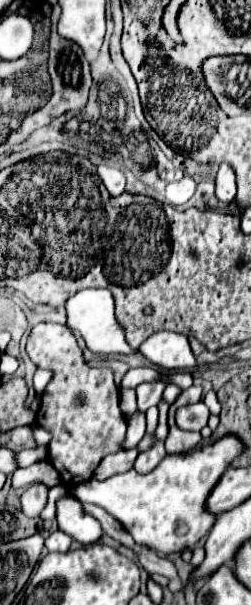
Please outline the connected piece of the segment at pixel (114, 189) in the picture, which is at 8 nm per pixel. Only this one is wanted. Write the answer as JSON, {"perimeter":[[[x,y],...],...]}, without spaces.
{"perimeter":[[[99,164],[97,172],[99,172],[99,176],[101,176],[101,180],[107,186],[111,196],[119,196],[125,190],[125,174],[119,168],[113,168],[113,166],[107,166],[107,164]]]}

